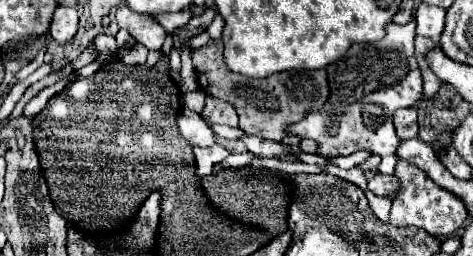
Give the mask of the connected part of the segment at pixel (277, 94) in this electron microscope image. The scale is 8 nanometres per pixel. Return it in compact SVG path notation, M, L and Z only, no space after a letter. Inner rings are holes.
M211 39L205 47L195 49L193 65L197 69L201 89L213 97L233 103L233 107L237 109L241 117L239 129L243 129L247 135L255 135L261 139L281 141L285 137L285 127L289 123L299 121L305 115L305 111L321 107L325 99L329 97L325 69L283 71L283 73L277 73L265 79L249 79L249 77L229 71L229 67L223 61L223 41L221 39Z

